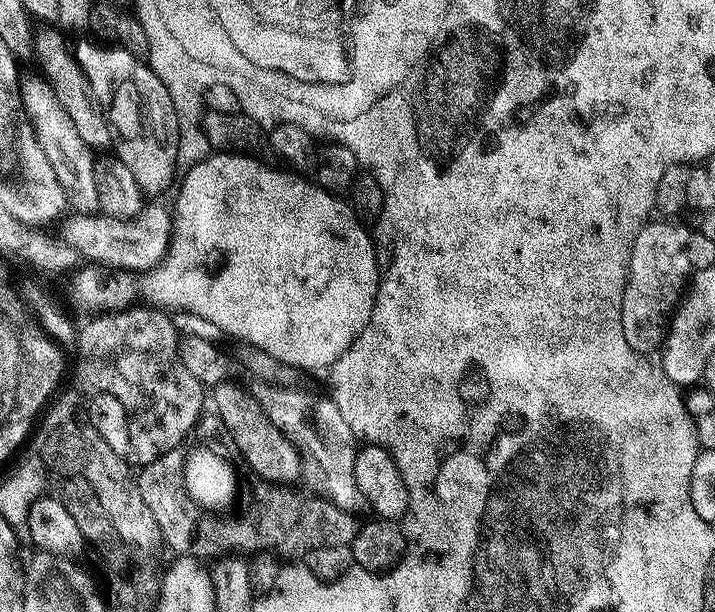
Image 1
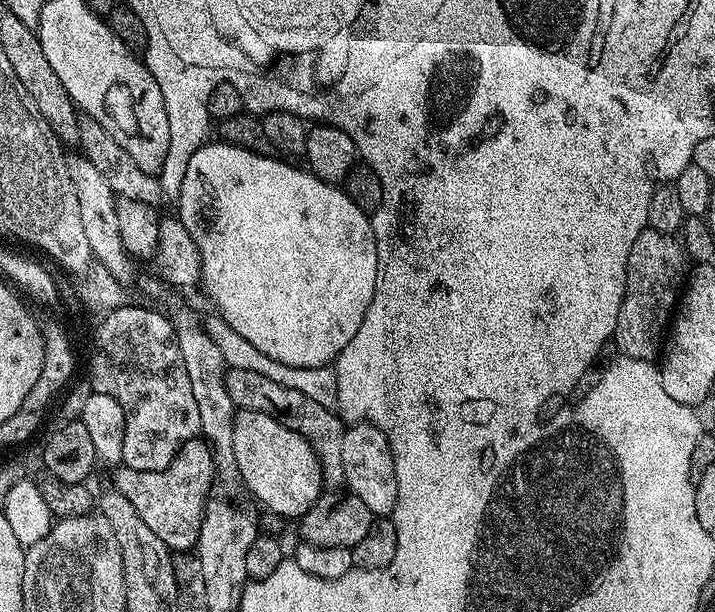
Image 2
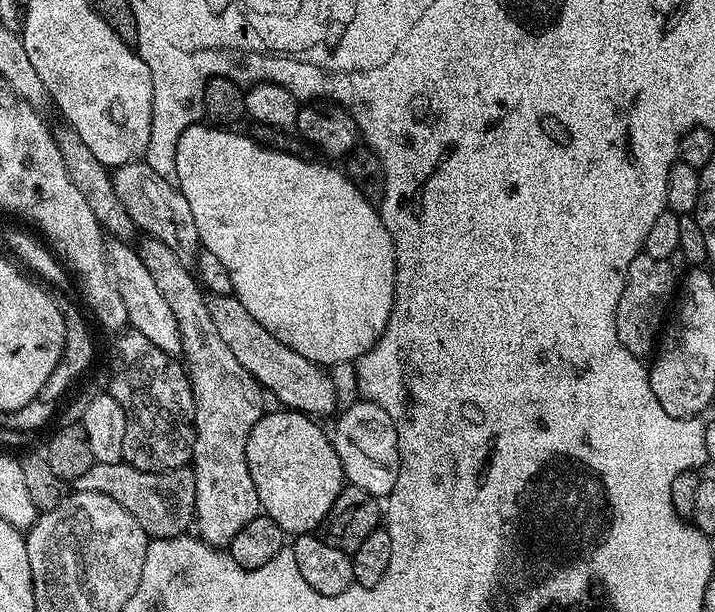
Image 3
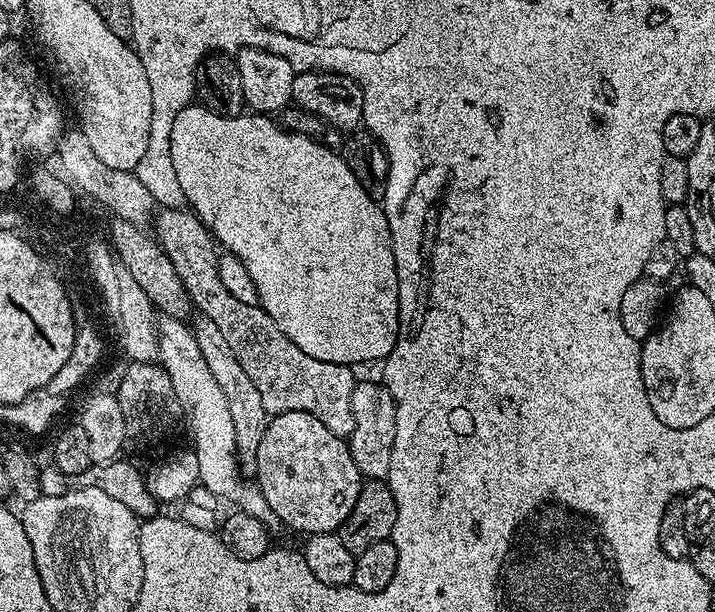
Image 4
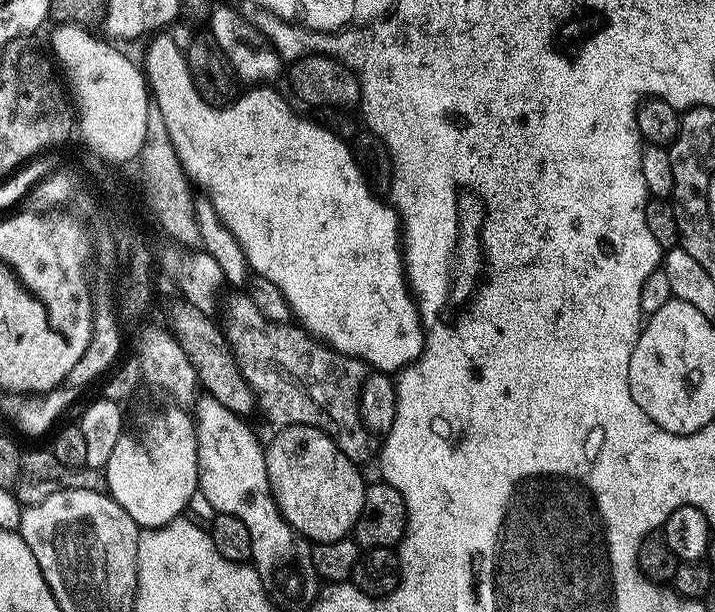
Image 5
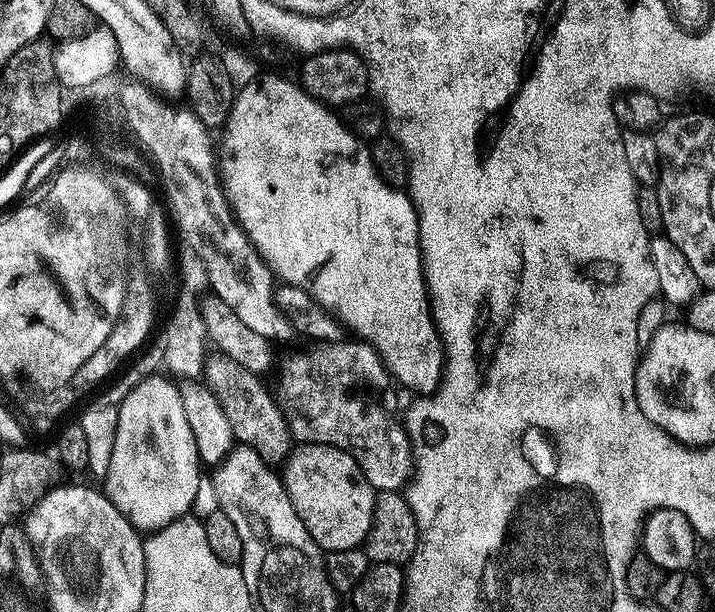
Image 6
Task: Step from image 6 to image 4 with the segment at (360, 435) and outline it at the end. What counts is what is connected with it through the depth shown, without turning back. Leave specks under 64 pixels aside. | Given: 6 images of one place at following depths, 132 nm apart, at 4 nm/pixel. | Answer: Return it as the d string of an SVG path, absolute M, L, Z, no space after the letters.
M165 207L155 213L155 226L156 243L161 244L170 262L174 262L174 270L178 270L178 278L182 278L182 286L186 286L188 296L192 299L193 309L199 315L210 318L210 322L214 322L214 326L222 330L230 350L234 350L234 358L242 362L242 370L246 370L250 382L254 382L258 394L262 394L262 406L266 406L269 417L283 412L314 414L314 418L318 418L318 422L322 422L322 426L326 426L326 430L330 430L335 436L345 438L351 436L354 430L354 414L350 410L350 394L354 394L354 386L358 383L358 376L352 373L355 371L346 364L318 362L318 358L310 358L310 354L298 350L298 346L294 346L294 342L290 342L290 338L286 338L286 334L278 330L270 314L262 310L258 311L257 306L246 306L246 302L238 302L238 298L223 295L218 278L218 245L212 233L208 231L208 227L196 217L195 212L187 207Z

